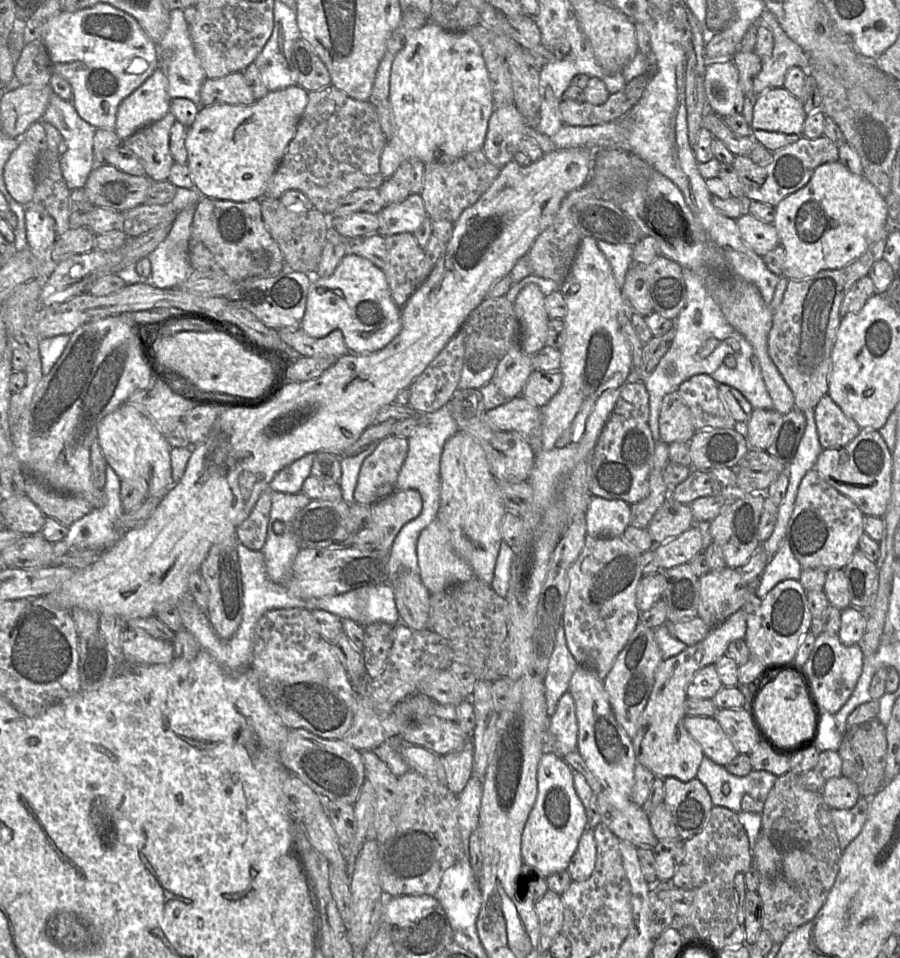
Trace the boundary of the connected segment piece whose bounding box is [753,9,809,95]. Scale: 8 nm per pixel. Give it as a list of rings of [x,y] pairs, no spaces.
[[[764,9],[760,20],[772,32],[774,46],[771,55],[761,59],[761,71],[753,82],[754,95],[782,87],[788,69],[793,66],[809,69],[807,53],[786,34],[775,15]]]

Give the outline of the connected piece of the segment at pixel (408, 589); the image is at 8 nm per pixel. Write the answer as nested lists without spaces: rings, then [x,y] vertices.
[[[403,571],[395,582],[399,623],[414,630],[428,628],[430,593],[418,572]]]

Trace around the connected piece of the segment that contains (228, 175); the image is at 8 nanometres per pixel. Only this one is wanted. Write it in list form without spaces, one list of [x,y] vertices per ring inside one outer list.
[[[293,85],[268,92],[248,106],[231,104],[201,106],[193,124],[188,127],[185,140],[186,165],[191,174],[194,189],[205,197],[235,202],[263,198],[268,182],[296,134],[307,103],[308,91],[300,85]]]

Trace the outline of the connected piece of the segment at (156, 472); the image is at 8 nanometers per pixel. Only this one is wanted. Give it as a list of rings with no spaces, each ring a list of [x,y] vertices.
[[[129,402],[124,403],[101,420],[98,425],[98,443],[107,465],[118,474],[121,480],[140,486],[145,499],[147,497],[163,499],[173,486],[172,447],[155,424]]]

